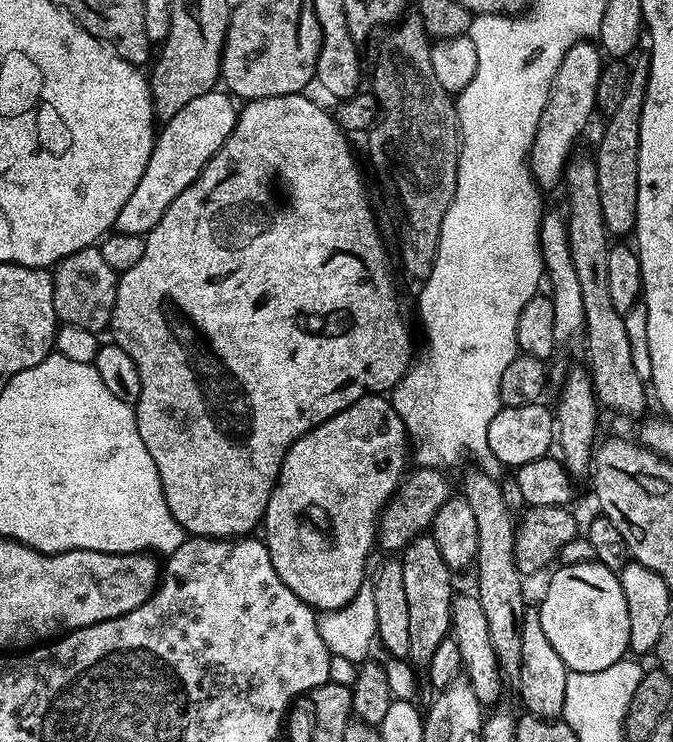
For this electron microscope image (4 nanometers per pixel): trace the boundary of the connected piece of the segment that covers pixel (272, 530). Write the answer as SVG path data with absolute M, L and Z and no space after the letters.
M366 394L362 398L358 398L350 406L346 406L346 410L334 414L326 422L322 422L318 427L312 428L306 434L299 436L289 446L288 452L284 456L280 473L276 479L276 485L272 488L272 493L270 494L270 502L264 511L264 519L262 521L262 532L264 528L264 533L262 533L262 539L264 545L268 548L270 562L273 563L273 568L278 574L278 578L302 603L308 605L309 608L317 613L333 612L339 608L346 607L358 594L358 590L365 587L366 572L364 576L364 567L368 564L368 555L372 552L372 544L374 548L377 543L378 517L384 511L384 505L392 499L396 489L400 487L406 475L404 459L407 458L408 452L404 449L404 436L406 437L404 423L400 415L394 410L391 399L384 394Z

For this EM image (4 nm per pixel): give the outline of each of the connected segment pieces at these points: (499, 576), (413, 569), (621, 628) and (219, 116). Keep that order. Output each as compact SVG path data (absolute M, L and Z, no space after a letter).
M471 470L464 476L464 501L470 506L478 525L478 550L474 561L476 591L486 616L490 646L494 650L501 673L519 673L520 655L522 654L522 622L526 605L524 605L524 584L520 571L514 562L514 542L516 541L516 524L504 496L500 493L497 481L485 472Z
M430 534L415 536L402 553L402 582L406 586L406 607L410 609L410 650L407 659L417 669L427 669L444 639L450 636L454 572L442 562L438 544Z
M560 564L557 572L548 580L548 589L544 592L544 601L538 605L542 630L550 638L550 646L558 658L568 667L569 672L593 672L606 670L614 662L625 659L630 642L630 614L626 610L626 594L622 594L620 577L604 564Z
M213 90L206 94L198 94L191 102L186 102L174 118L163 121L157 131L156 142L152 146L150 162L146 162L146 170L142 170L142 178L138 178L138 186L134 186L134 194L126 201L126 206L118 210L115 231L122 234L144 236L166 214L166 206L198 178L206 162L230 138L236 125L238 104L227 91Z

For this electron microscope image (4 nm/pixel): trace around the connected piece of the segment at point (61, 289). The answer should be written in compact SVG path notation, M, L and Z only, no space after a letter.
M99 247L83 248L54 265L52 272L52 305L60 324L82 326L82 330L100 334L112 322L118 273L102 259Z

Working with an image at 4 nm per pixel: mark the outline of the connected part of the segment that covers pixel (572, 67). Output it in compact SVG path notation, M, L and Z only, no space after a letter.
M581 42L570 46L562 58L562 66L552 76L552 85L546 106L536 127L536 137L530 153L532 175L541 189L547 190L561 183L564 167L573 155L572 147L580 136L580 131L588 124L592 112L597 111L596 91L602 67L602 52L595 43Z

